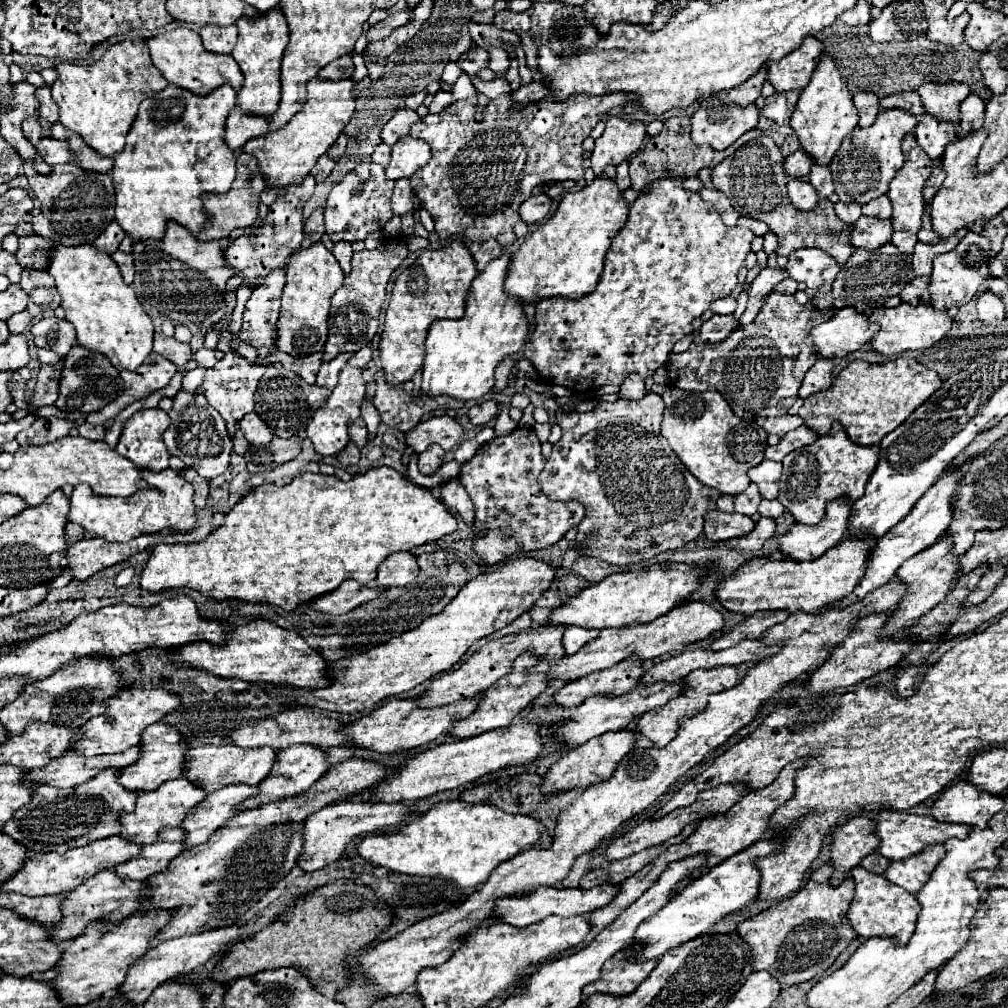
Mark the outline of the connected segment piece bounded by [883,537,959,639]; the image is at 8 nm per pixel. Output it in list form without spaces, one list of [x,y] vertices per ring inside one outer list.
[[[941,537],[935,545],[927,547],[925,551],[913,555],[911,559],[907,559],[895,573],[895,577],[905,583],[907,593],[901,597],[897,609],[891,613],[887,625],[883,627],[883,639],[895,635],[899,629],[903,629],[905,625],[915,623],[915,619],[919,619],[921,615],[925,615],[927,611],[931,611],[931,607],[935,607],[939,601],[945,599],[947,591],[957,583],[957,569],[959,569],[959,559],[951,553],[953,543],[951,537]]]

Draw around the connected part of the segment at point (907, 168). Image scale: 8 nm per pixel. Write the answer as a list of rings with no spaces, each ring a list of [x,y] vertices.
[[[909,133],[903,139],[903,155],[905,155],[905,165],[897,171],[897,175],[891,181],[889,191],[887,191],[887,197],[891,199],[891,205],[893,205],[893,215],[891,215],[893,235],[891,235],[889,243],[893,243],[903,255],[909,255],[909,253],[913,253],[913,247],[917,243],[917,231],[921,227],[921,215],[925,209],[921,189],[923,189],[927,177],[931,175],[931,159],[925,155],[925,151],[919,147],[919,143],[915,143],[913,133]]]

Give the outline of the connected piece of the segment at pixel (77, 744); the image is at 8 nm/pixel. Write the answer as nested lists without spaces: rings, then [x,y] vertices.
[[[123,689],[111,699],[107,699],[107,709],[103,715],[91,717],[85,725],[81,725],[83,733],[79,739],[71,743],[71,751],[83,753],[87,757],[101,755],[101,753],[121,753],[129,747],[135,747],[139,743],[139,733],[151,725],[163,719],[169,711],[173,711],[179,705],[179,697],[171,695],[165,689]]]

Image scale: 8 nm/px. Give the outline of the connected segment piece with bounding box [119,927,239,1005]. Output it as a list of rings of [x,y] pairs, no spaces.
[[[227,927],[227,929],[215,929],[215,931],[205,931],[199,935],[185,935],[179,939],[171,939],[171,941],[163,941],[155,947],[151,947],[147,951],[147,955],[139,957],[127,971],[127,977],[123,981],[123,985],[119,987],[119,993],[123,997],[127,997],[129,1003],[145,1003],[147,997],[163,983],[167,981],[179,981],[185,975],[189,975],[193,969],[197,969],[199,965],[203,965],[205,961],[209,961],[215,953],[219,953],[225,945],[229,945],[235,937],[239,935],[239,927]]]

